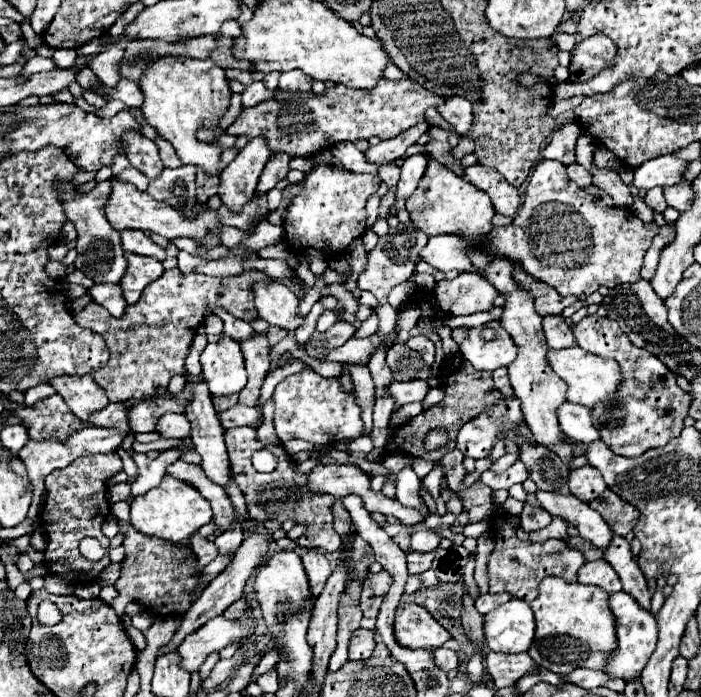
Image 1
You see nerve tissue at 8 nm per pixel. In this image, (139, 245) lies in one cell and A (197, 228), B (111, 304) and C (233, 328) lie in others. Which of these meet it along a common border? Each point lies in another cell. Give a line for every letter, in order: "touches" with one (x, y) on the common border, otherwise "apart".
A: touches (132, 229)
B: apart
C: apart

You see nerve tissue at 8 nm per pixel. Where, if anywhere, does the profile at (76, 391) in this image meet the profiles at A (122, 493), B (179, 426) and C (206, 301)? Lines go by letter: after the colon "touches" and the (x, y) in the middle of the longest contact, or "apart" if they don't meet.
A: apart
B: apart
C: touches (102, 388)

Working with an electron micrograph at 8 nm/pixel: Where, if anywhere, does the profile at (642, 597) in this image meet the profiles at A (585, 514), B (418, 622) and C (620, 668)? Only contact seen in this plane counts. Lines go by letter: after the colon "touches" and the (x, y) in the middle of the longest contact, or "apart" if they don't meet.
A: touches (608, 542)
B: apart
C: touches (635, 599)

